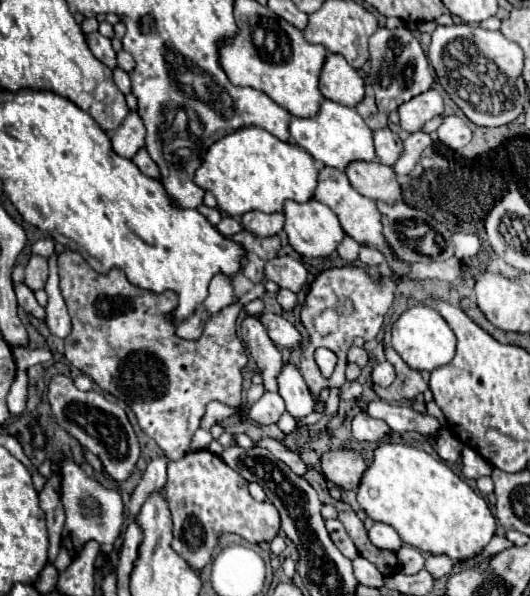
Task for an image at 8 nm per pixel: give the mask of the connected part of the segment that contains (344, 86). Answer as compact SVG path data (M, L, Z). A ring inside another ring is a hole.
M330 53L322 67L320 91L326 99L346 107L356 107L364 99L364 79L346 63L342 55Z

